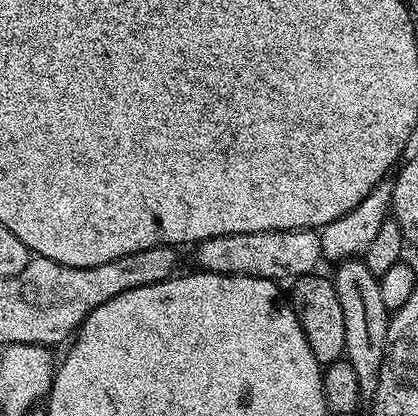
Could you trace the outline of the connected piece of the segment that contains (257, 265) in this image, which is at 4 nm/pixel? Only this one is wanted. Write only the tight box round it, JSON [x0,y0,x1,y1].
[196,229,322,283]

